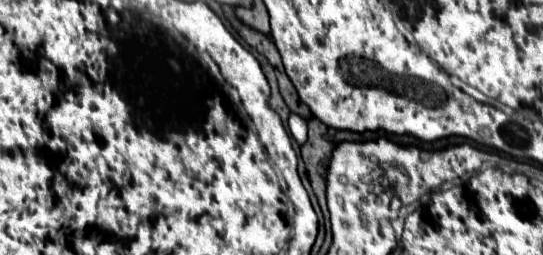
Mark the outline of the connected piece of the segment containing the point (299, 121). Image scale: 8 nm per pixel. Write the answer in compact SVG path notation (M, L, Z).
M290 114L288 119L288 129L299 145L303 145L308 140L307 120L300 117L298 114Z

